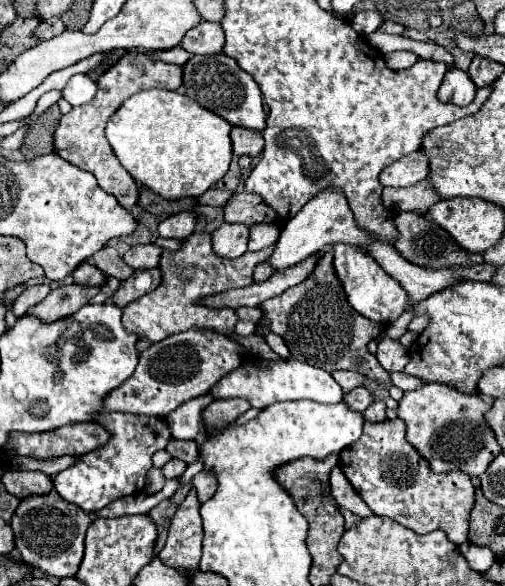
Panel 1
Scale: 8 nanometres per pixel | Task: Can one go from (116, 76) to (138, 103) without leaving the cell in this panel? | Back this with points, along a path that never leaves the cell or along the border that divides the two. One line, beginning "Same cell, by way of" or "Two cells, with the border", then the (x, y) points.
Two cells, with the border (137, 183), (131, 174), (121, 166), (119, 159), (115, 156), (107, 140), (106, 127), (108, 126), (108, 121), (133, 94), (150, 89), (181, 91)

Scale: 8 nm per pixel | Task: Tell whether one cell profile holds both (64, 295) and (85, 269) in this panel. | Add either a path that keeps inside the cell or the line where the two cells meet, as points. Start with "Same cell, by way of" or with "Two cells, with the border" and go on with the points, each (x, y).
Two cells, with the border (75, 283), (84, 287), (97, 287), (101, 290)

